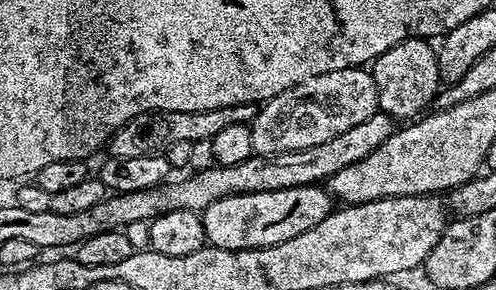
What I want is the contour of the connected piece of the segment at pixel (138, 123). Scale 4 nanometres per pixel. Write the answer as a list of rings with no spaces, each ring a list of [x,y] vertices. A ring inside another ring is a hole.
[[[230,105],[209,111],[161,111],[160,113],[142,113],[129,123],[121,126],[123,133],[117,130],[119,137],[111,136],[105,146],[106,156],[125,159],[126,157],[166,154],[173,143],[189,143],[194,141],[211,141],[225,127],[233,127],[233,123],[246,125],[255,120],[255,105]]]

